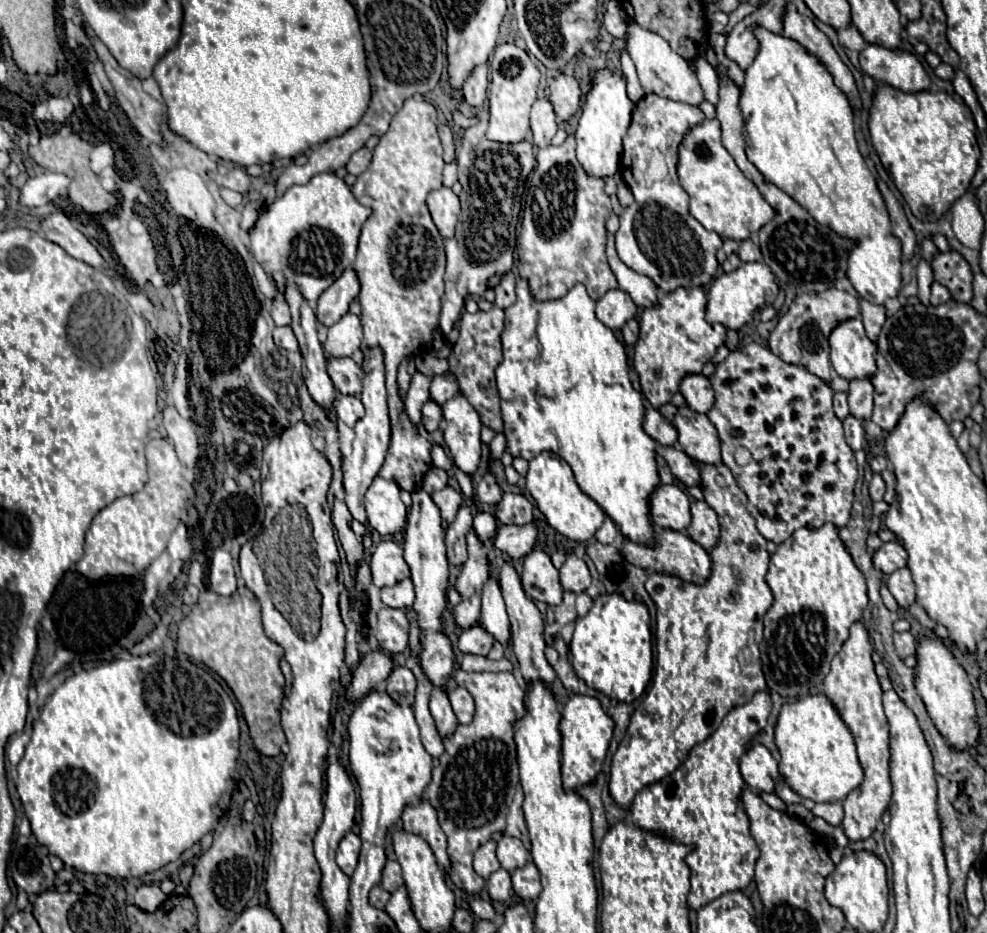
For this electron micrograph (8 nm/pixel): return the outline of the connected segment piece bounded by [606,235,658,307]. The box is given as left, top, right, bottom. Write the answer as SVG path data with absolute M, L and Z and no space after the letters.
M608 235L606 257L608 257L608 265L610 265L612 273L618 279L618 287L624 289L628 295L632 295L632 301L636 301L638 307L654 307L658 301L658 287L654 285L654 281L650 277L632 271L618 259L612 235Z

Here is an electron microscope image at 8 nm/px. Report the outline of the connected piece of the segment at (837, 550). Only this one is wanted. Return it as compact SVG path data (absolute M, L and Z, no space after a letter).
M824 523L822 527L800 527L792 533L792 537L776 547L776 553L770 557L766 583L774 595L774 603L764 615L764 639L760 643L762 669L768 689L780 693L782 697L810 695L830 671L830 661L848 639L850 625L862 619L864 607L868 605L864 575L844 549L836 525Z

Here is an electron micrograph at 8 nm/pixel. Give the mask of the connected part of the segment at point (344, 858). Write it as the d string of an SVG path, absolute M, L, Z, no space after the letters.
M352 831L340 841L338 845L338 851L336 851L336 863L338 867L350 877L356 869L356 863L358 863L358 855L360 855L360 837L354 835Z

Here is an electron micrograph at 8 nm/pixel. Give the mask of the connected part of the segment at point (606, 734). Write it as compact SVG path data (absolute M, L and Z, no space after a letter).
M570 695L568 703L562 709L562 781L566 789L578 789L590 783L602 769L606 751L612 739L614 721L604 713L600 701L588 695Z

